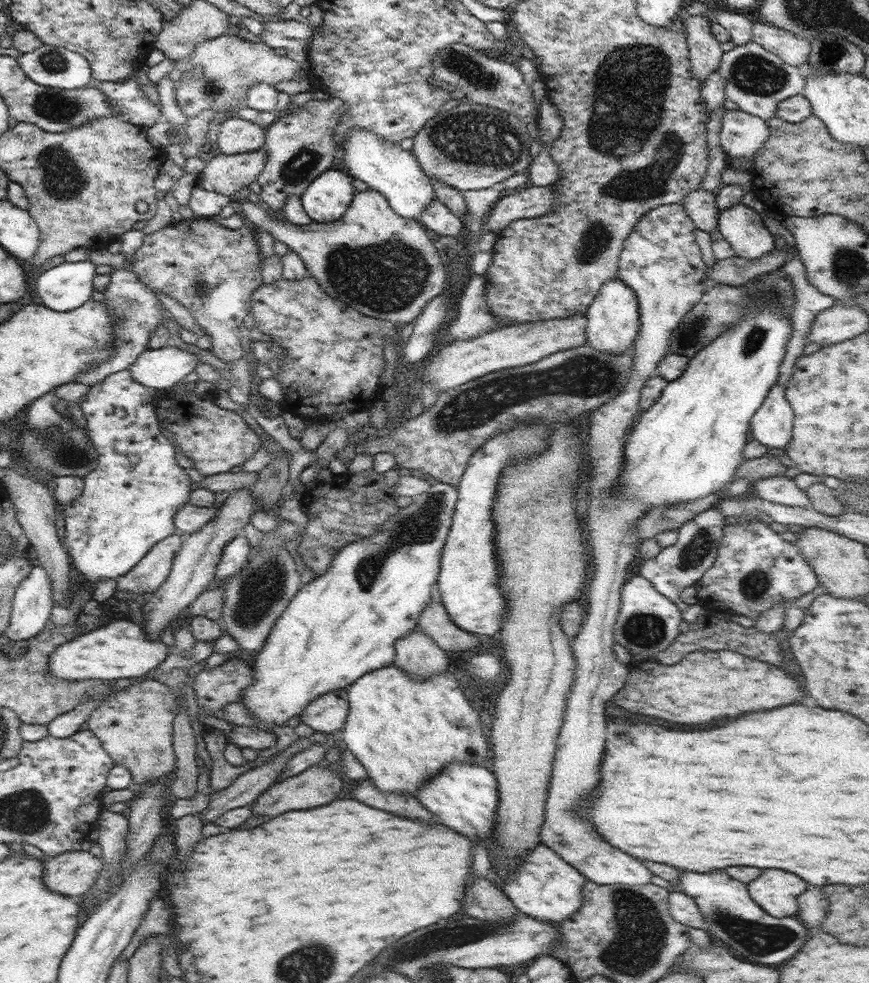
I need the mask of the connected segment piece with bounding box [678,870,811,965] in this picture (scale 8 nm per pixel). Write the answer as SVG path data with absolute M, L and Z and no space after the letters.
M714 870L708 874L684 872L680 876L678 888L692 897L700 907L706 921L705 930L728 943L746 962L760 965L780 964L792 958L811 935L799 915L774 917L762 910L752 900L747 886L738 880L732 880L724 870Z

